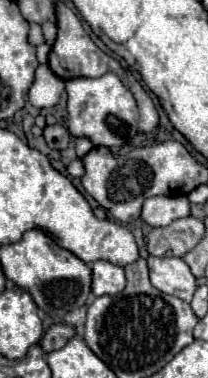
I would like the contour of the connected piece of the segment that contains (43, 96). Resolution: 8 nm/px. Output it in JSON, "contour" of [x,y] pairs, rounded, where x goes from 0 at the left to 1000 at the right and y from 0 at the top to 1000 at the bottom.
{"contour":[[[192,169],[144,228],[144,275],[173,286],[250,286],[279,275],[308,243],[308,212],[288,212],[231,169]]]}

